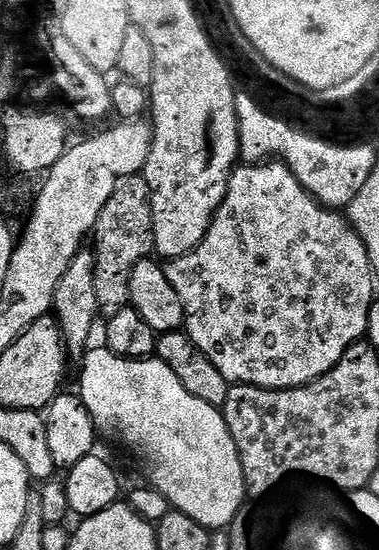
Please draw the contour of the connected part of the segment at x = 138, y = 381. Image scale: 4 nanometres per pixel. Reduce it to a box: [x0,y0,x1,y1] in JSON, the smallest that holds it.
[80,345,248,529]

